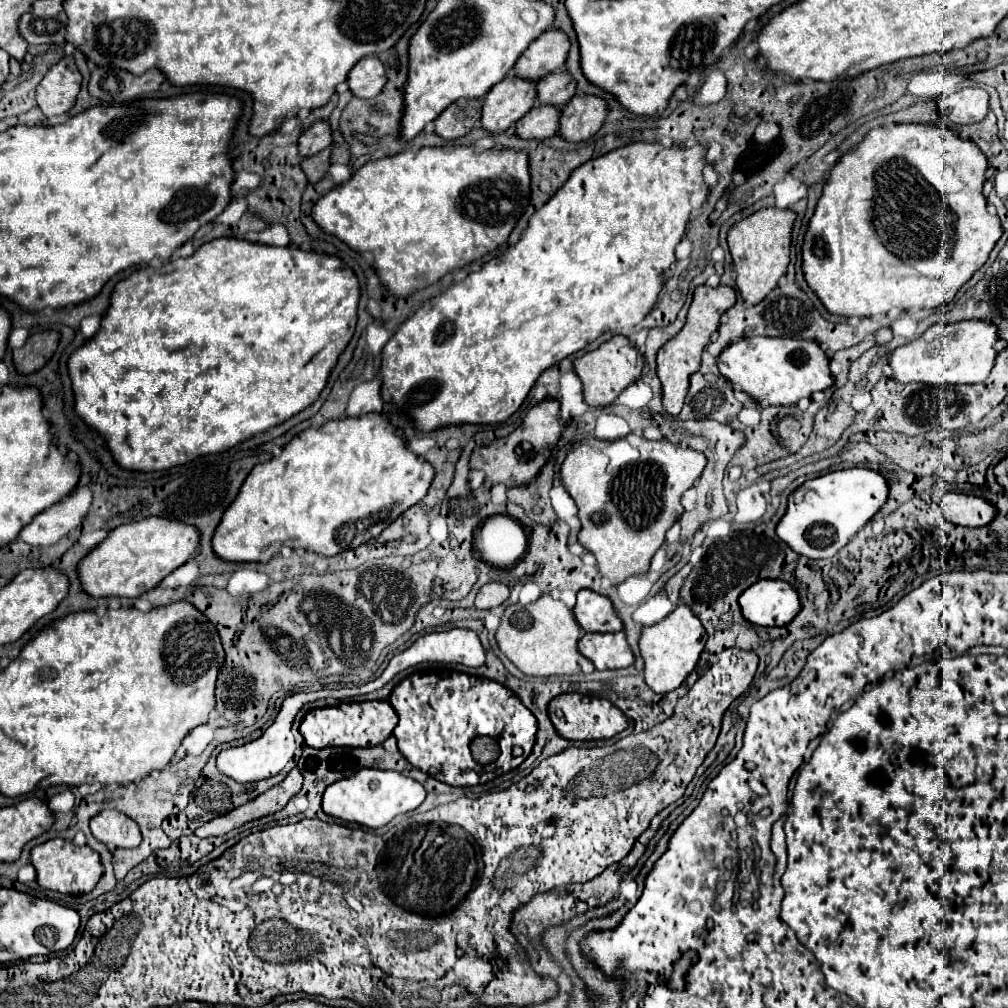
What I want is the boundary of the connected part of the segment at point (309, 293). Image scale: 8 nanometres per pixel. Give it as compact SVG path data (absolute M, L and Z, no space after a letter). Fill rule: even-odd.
M220 237L220 239L212 239L208 243L204 243L200 249L196 249L194 255L186 257L186 259L174 259L174 261L168 261L164 263L162 267L158 269L152 269L152 267L146 267L146 269L140 269L136 273L132 273L128 279L120 281L116 287L114 287L114 293L112 293L112 299L110 299L110 309L108 313L104 315L102 319L102 327L100 331L86 343L82 345L68 361L68 371L70 371L70 379L72 379L72 389L74 389L74 395L76 395L76 413L84 417L84 421L94 427L96 431L100 431L104 437L106 437L106 443L114 455L114 459L124 467L124 469L134 469L134 471L160 471L160 469L170 469L170 467L176 467L176 465L184 465L188 461L194 461L196 457L202 457L202 455L210 455L210 453L220 453L228 447L234 447L236 443L244 441L244 439L250 439L254 437L256 433L262 433L266 429L272 429L280 423L284 423L286 419L294 417L296 413L304 411L306 407L310 407L320 391L326 387L328 383L328 377L332 373L332 369L336 367L338 363L338 357L342 355L342 351L346 349L346 345L350 343L352 335L354 335L354 329L356 329L356 311L358 311L358 301L360 301L360 283L358 283L358 277L354 275L354 271L344 271L344 263L342 259L338 257L332 257L332 255L326 255L326 253L314 253L314 251L302 251L298 247L272 247L272 245L260 245L260 243L252 243L252 241L246 241L246 239L236 239L236 237Z

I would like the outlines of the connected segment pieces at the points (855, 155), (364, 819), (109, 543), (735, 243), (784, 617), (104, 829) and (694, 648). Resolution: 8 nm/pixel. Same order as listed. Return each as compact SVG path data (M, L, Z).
M892 125L892 127L878 127L872 129L866 139L850 153L846 153L836 167L830 173L828 183L824 185L822 197L818 201L816 213L810 219L808 233L804 237L802 247L802 269L804 277L810 285L810 289L818 295L818 299L824 303L824 307L832 315L842 317L874 317L874 315L886 315L890 309L898 307L902 311L908 309L936 309L954 299L958 289L970 281L970 277L988 261L990 251L994 249L996 241L1002 237L1002 227L998 215L990 215L986 207L986 197L982 193L982 185L986 181L986 169L988 159L980 151L980 147L972 141L964 141L958 135L954 135L946 127L938 125Z
M360 769L358 773L340 779L326 787L322 797L322 809L326 815L348 823L360 823L366 827L382 827L390 823L396 815L414 811L426 799L426 791L416 779L406 777L398 771L382 771L382 769Z
M146 517L142 521L120 525L110 531L110 535L96 545L84 561L80 561L78 571L82 589L92 597L140 597L154 589L174 569L184 565L198 547L200 531L176 519Z
M766 207L736 223L728 233L728 247L738 273L736 285L746 303L756 305L778 287L778 279L786 275L790 263L790 243L796 213L792 209Z
M762 579L740 595L742 615L762 627L788 625L800 613L796 589L782 579Z
M106 809L92 817L90 829L98 841L110 847L136 847L142 841L136 821L114 809Z
M680 603L664 621L644 627L640 635L640 651L644 657L644 679L656 693L670 693L684 683L684 679L694 671L700 653L706 645L706 629L702 621L692 613L686 603Z

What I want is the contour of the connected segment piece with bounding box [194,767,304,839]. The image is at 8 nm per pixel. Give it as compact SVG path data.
M294 767L288 777L274 785L272 789L268 789L266 793L258 795L256 799L248 801L246 805L240 805L236 809L232 809L230 813L222 815L222 817L216 817L208 823L204 823L202 827L198 827L194 833L196 837L200 839L206 839L206 837L218 837L218 835L226 835L228 831L236 829L236 827L242 827L244 823L248 821L254 821L254 819L260 819L264 815L272 815L276 811L280 811L300 789L302 789L302 783L304 783L304 777L300 773L298 767Z

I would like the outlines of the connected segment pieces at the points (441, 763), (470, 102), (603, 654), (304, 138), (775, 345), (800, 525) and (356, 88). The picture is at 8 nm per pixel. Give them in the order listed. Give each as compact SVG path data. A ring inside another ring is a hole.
M446 667L428 673L414 673L400 681L390 695L390 705L400 717L398 727L394 729L400 753L424 773L436 769L434 777L448 785L464 787L488 783L496 775L516 769L530 755L536 743L536 717L522 705L514 691L496 681ZM478 736L498 741L500 757L496 763L480 765L472 759L468 743ZM514 747L520 747L522 755L514 755Z
M458 99L434 123L436 133L448 141L460 139L470 133L482 115L482 99Z
M584 633L578 641L578 649L588 657L596 669L622 669L634 663L634 653L620 633Z
M316 121L312 127L308 127L298 141L298 153L302 157L310 157L322 149L326 149L332 141L332 131L328 121Z
M750 337L726 347L718 357L720 373L752 399L768 399L770 405L796 405L802 397L826 391L834 385L830 361L816 341L788 337Z
M852 467L826 473L806 481L790 495L788 509L776 527L776 535L780 535L784 543L788 543L796 553L804 557L834 557L884 507L888 495L890 487L878 471Z
M378 57L360 59L360 63L356 63L356 67L352 67L348 75L348 85L352 93L360 99L376 97L386 83L388 83L386 69Z

